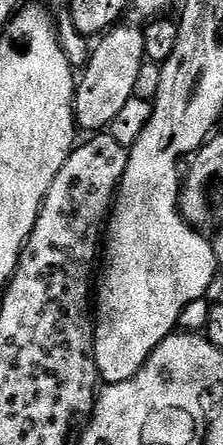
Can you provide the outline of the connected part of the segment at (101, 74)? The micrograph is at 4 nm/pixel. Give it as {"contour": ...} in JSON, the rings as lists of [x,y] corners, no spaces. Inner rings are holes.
{"contour":[[[116,25],[98,40],[87,59],[87,68],[78,76],[75,85],[75,125],[80,132],[103,133],[135,99],[137,76],[145,62],[145,37],[137,26]]]}

